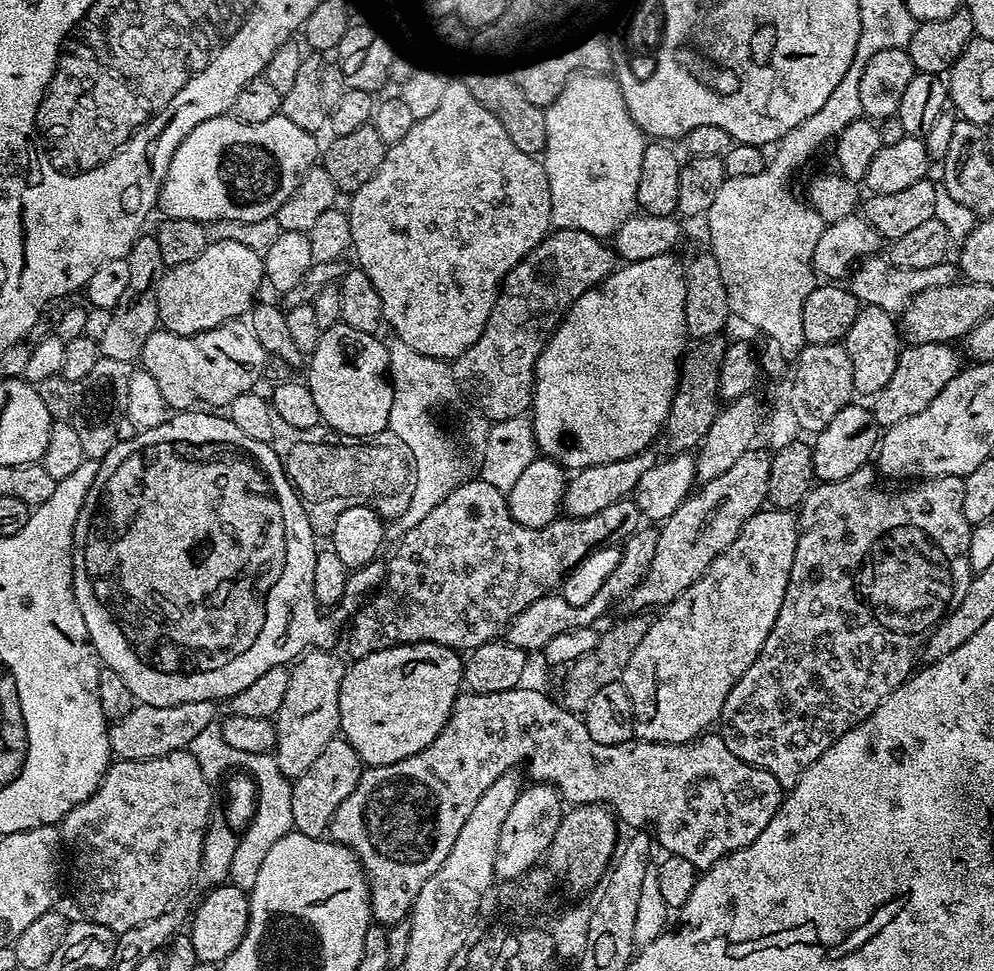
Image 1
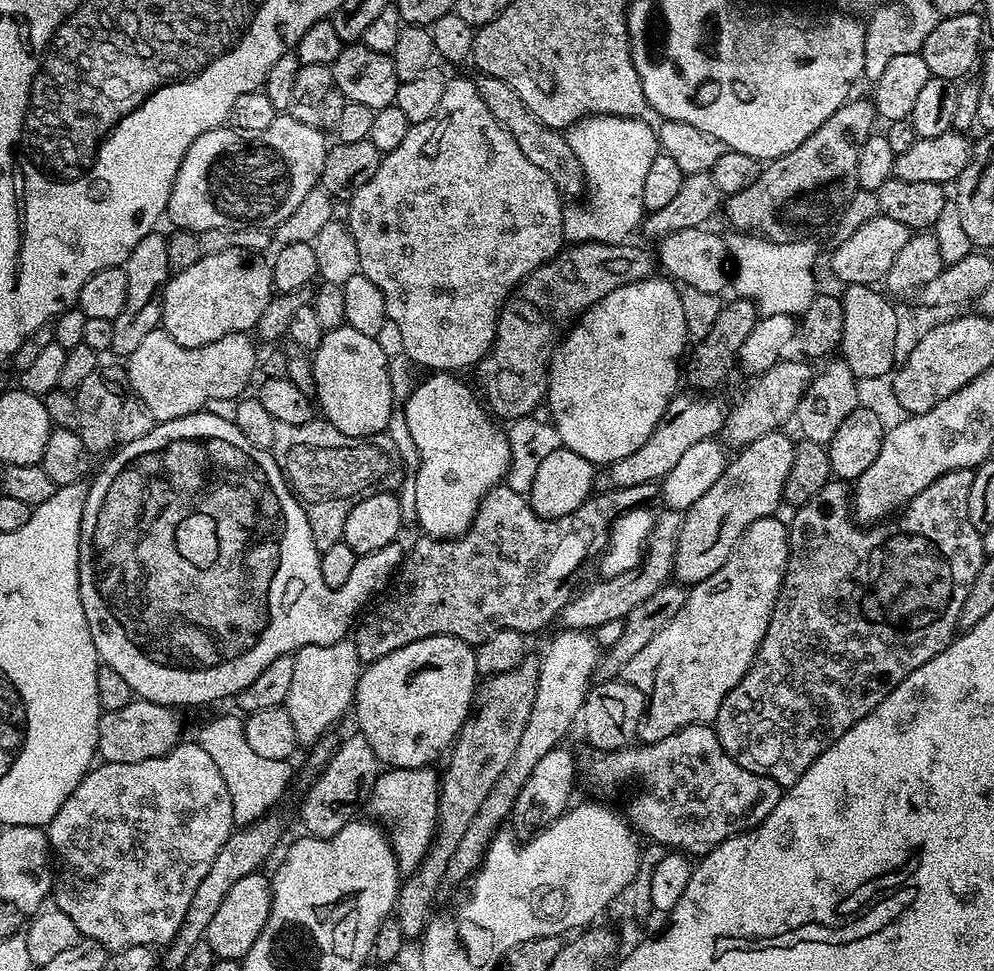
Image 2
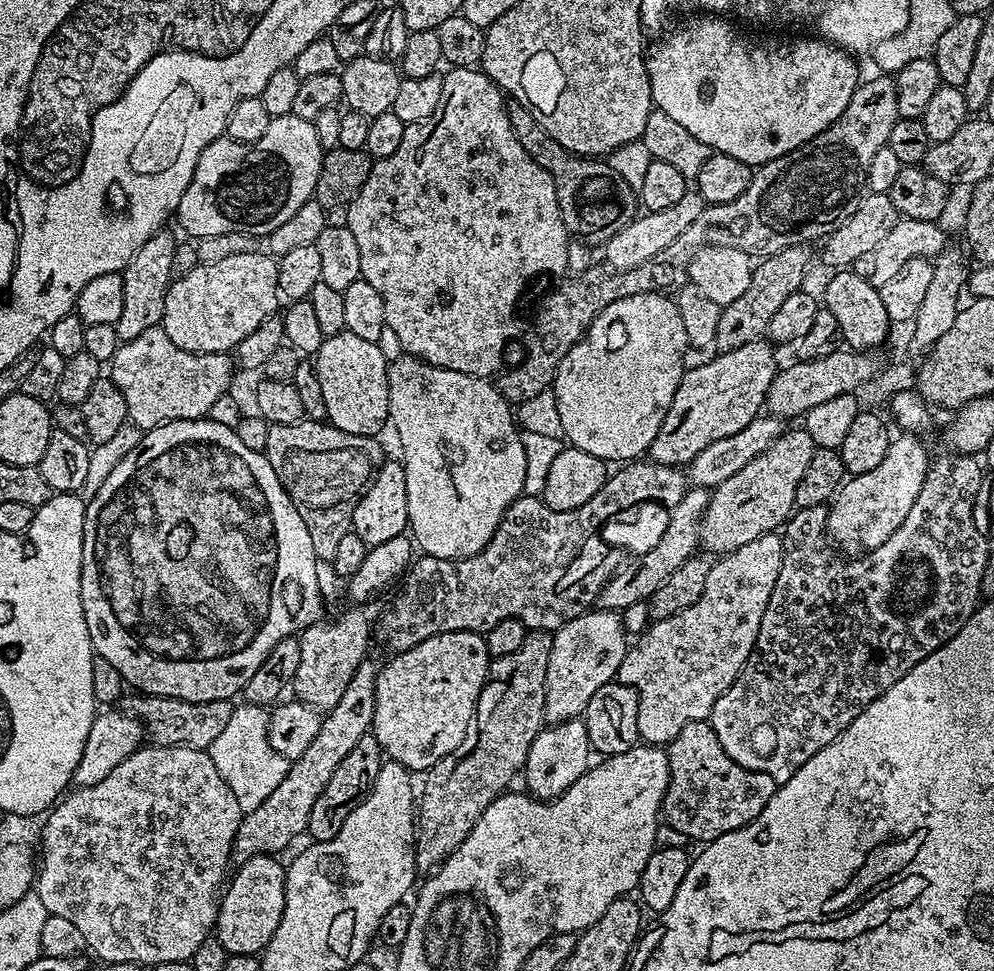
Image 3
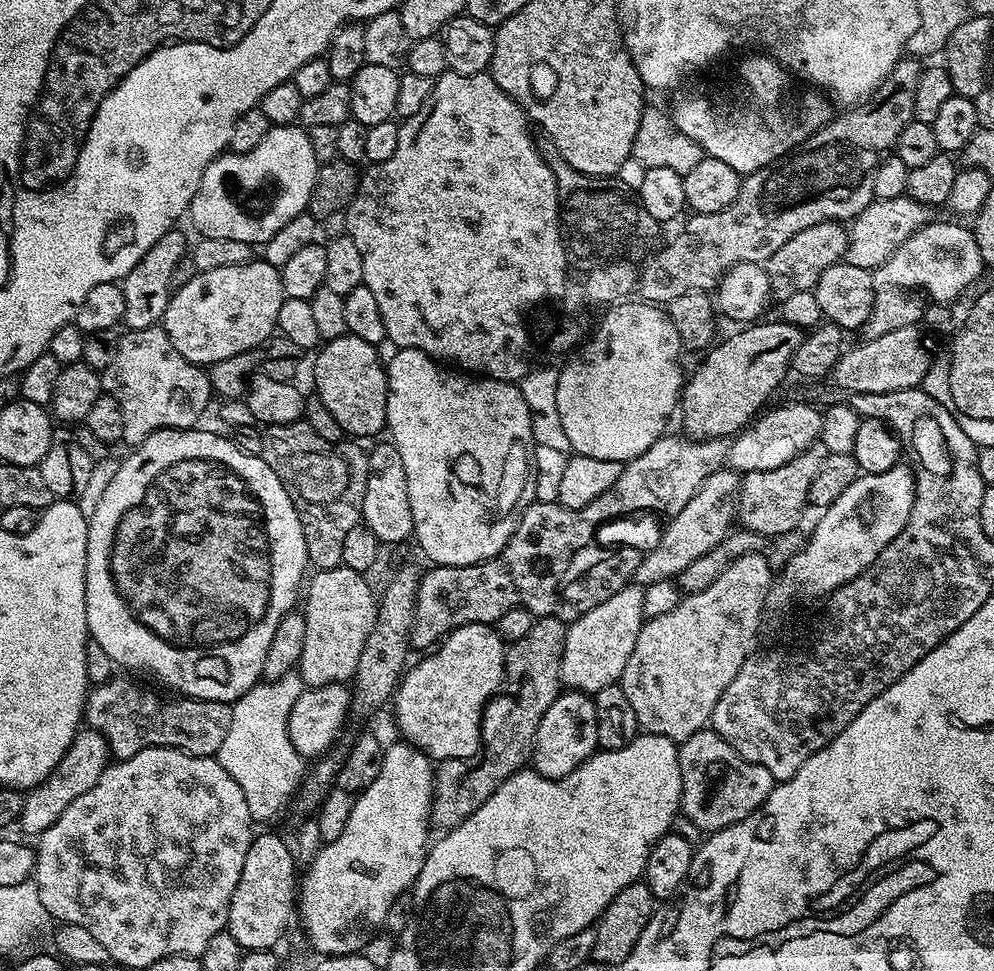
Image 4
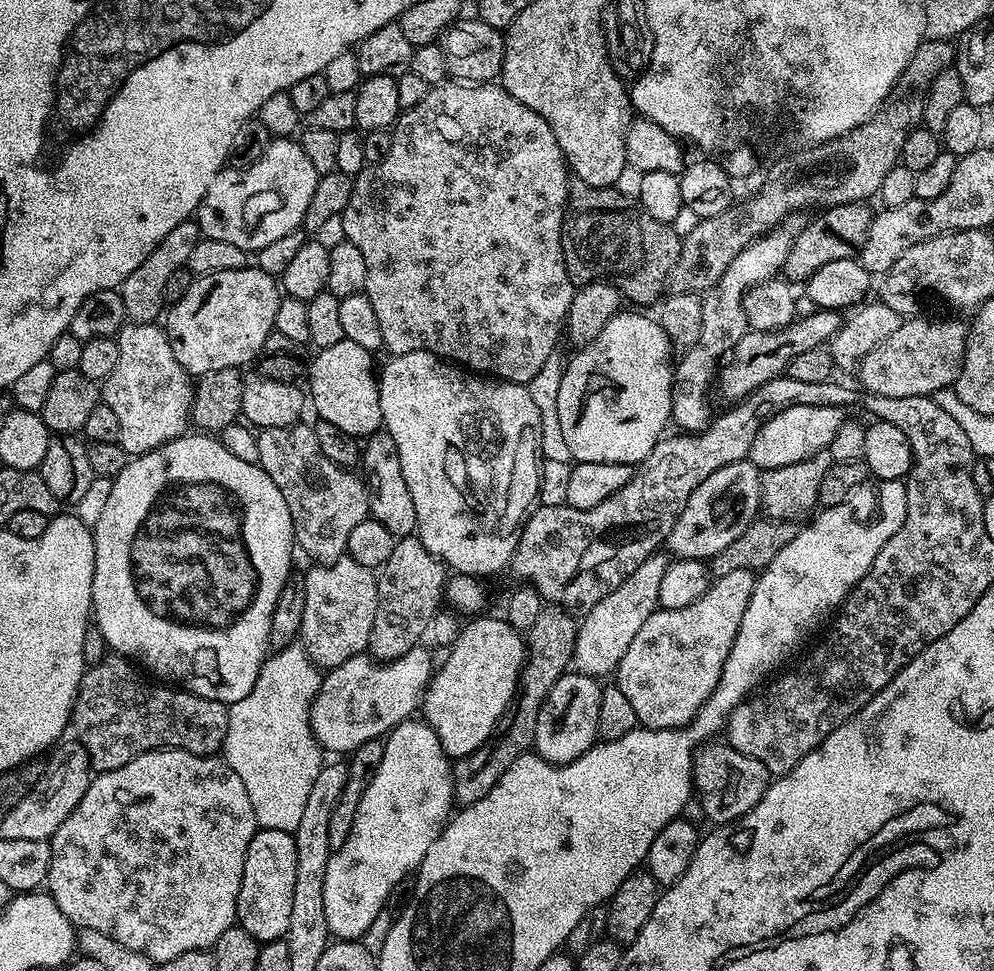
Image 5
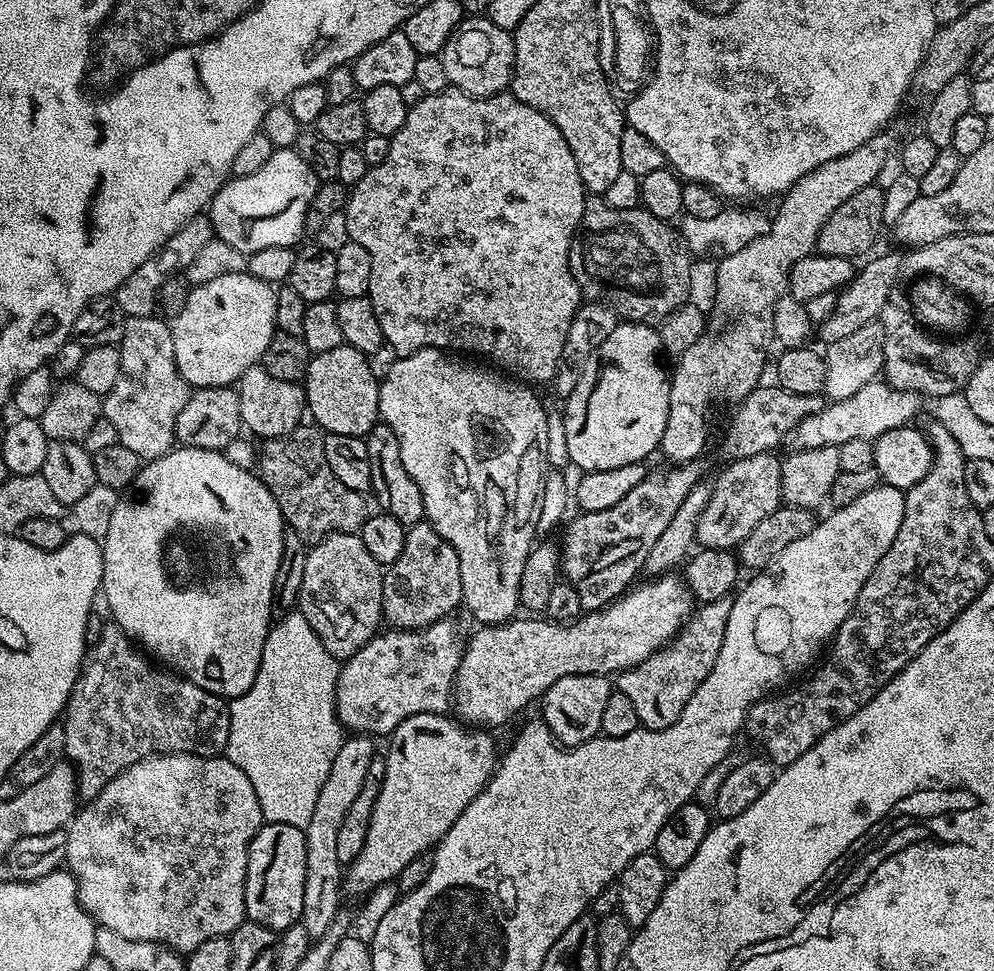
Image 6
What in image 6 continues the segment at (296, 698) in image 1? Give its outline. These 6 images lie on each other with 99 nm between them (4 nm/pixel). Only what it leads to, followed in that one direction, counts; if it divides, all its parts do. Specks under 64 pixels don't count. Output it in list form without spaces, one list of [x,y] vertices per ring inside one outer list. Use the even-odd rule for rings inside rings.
[[[331,532],[309,547],[298,610],[314,626],[314,634],[322,638],[322,646],[330,650],[335,660],[347,660],[381,631],[383,581],[384,568],[370,558],[356,532]]]

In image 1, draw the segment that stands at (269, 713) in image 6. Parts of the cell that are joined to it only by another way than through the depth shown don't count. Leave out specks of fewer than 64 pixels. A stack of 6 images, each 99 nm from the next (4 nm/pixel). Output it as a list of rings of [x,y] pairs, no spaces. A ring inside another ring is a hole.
[[[216,722],[206,726],[206,730],[198,733],[194,742],[188,744],[186,751],[209,774],[224,771],[224,773],[227,773],[229,770],[243,770],[249,773],[256,782],[258,794],[256,812],[253,814],[248,827],[239,833],[236,849],[234,850],[234,862],[230,862],[230,870],[228,871],[228,880],[231,884],[250,890],[254,886],[254,882],[258,882],[258,870],[262,867],[262,862],[266,859],[266,853],[270,851],[270,846],[274,846],[274,842],[278,842],[278,838],[282,838],[286,833],[293,831],[292,815],[290,814],[292,780],[278,770],[275,755],[267,752],[254,754],[253,752],[234,750],[234,746],[230,746],[230,742],[226,742],[222,738],[220,724]]]

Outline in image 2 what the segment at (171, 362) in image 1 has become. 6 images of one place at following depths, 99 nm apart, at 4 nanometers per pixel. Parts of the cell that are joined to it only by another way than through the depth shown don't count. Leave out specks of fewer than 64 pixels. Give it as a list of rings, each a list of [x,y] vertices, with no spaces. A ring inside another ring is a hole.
[[[163,327],[156,328],[126,357],[127,387],[136,391],[135,399],[143,402],[157,422],[189,416],[212,406],[215,400],[235,401],[245,395],[244,387],[258,372],[258,352],[256,356],[251,339],[251,335],[231,332],[218,342],[187,348],[178,346]]]

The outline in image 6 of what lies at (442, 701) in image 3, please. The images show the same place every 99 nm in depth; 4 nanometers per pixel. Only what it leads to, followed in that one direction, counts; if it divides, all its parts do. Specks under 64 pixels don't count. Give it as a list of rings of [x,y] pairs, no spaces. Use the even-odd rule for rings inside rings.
[[[661,574],[651,579],[648,582],[650,584],[633,587],[606,607],[589,611],[583,618],[571,622],[557,622],[547,618],[513,618],[504,624],[477,627],[477,632],[467,637],[464,657],[456,675],[455,715],[465,725],[493,730],[499,724],[506,723],[511,716],[518,715],[531,700],[539,701],[544,692],[554,686],[554,682],[558,682],[558,678],[574,674],[619,674],[625,668],[638,666],[638,662],[650,658],[650,654],[671,643],[694,611],[694,601],[687,584],[679,575],[672,575],[676,574]]]

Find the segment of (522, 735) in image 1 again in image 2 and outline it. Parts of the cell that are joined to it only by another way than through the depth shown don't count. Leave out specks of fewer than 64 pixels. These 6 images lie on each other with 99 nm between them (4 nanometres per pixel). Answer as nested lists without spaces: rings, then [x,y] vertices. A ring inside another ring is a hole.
[[[691,724],[653,744],[640,742],[613,752],[596,750],[591,754],[588,780],[600,792],[618,787],[631,776],[640,776],[640,784],[644,789],[633,798],[632,805],[626,811],[633,829],[641,837],[649,836],[647,839],[653,844],[663,844],[665,849],[682,852],[692,858],[703,858],[732,836],[757,828],[766,814],[778,806],[782,795],[781,786],[774,778],[754,774],[738,766],[738,762],[726,754],[722,742],[718,742],[715,727],[707,724]],[[435,767],[388,768],[376,777],[366,801],[367,815],[384,829],[401,873],[407,874],[415,870],[432,845],[432,838],[436,834],[439,801],[440,776]]]

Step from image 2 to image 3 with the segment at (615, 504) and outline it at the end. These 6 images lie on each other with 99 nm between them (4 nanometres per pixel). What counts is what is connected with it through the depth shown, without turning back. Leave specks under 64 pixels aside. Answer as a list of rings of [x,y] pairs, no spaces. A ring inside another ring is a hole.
[[[640,458],[617,468],[620,469],[617,472],[615,469],[609,475],[602,490],[598,490],[598,494],[594,494],[590,502],[574,510],[550,510],[550,506],[546,506],[540,496],[520,496],[505,510],[498,530],[494,530],[490,542],[478,554],[461,560],[439,560],[426,555],[413,559],[399,585],[400,593],[393,598],[392,605],[381,614],[380,625],[377,628],[375,625],[375,635],[377,632],[381,642],[389,648],[389,653],[395,654],[418,646],[418,642],[426,642],[426,638],[447,632],[487,634],[491,628],[498,626],[498,622],[506,618],[521,620],[528,629],[542,632],[552,632],[566,626],[566,622],[578,618],[584,612],[582,609],[566,604],[566,600],[562,600],[558,592],[552,594],[552,568],[560,566],[564,570],[568,552],[572,552],[574,546],[580,542],[590,542],[601,536],[604,524],[620,511],[640,503],[658,503],[670,510],[678,506],[678,502],[682,502],[690,487],[687,475],[679,467],[656,464],[651,458]]]

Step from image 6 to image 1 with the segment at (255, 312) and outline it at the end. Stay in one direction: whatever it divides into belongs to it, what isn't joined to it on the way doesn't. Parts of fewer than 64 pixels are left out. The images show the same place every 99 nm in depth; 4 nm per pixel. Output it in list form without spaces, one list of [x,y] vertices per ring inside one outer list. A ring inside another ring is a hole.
[[[212,240],[196,258],[168,268],[156,281],[158,314],[163,331],[189,336],[243,317],[253,307],[256,291],[264,283],[264,257],[261,253],[250,250],[250,246],[242,246],[242,242]]]

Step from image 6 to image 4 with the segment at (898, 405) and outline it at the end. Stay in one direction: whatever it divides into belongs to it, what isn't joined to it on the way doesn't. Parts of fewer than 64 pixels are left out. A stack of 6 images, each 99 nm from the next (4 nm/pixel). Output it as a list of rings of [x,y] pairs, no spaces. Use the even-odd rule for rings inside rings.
[[[784,404],[781,408],[771,408],[757,415],[729,443],[726,464],[731,471],[743,474],[758,470],[778,470],[778,466],[790,462],[811,444],[819,441],[822,430],[822,412],[819,407],[816,409],[808,404]]]

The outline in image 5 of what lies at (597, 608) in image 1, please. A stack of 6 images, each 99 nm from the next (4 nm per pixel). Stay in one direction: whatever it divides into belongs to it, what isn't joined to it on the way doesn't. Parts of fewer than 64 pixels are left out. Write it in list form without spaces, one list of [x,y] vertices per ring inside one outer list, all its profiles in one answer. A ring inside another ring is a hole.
[[[749,459],[714,470],[714,474],[710,474],[710,478],[686,498],[686,506],[682,506],[671,530],[666,533],[667,551],[681,560],[705,562],[722,554],[722,550],[726,550],[726,546],[730,546],[730,542],[734,542],[734,538],[738,538],[738,534],[742,534],[761,511],[760,473],[761,469],[753,466]]]

